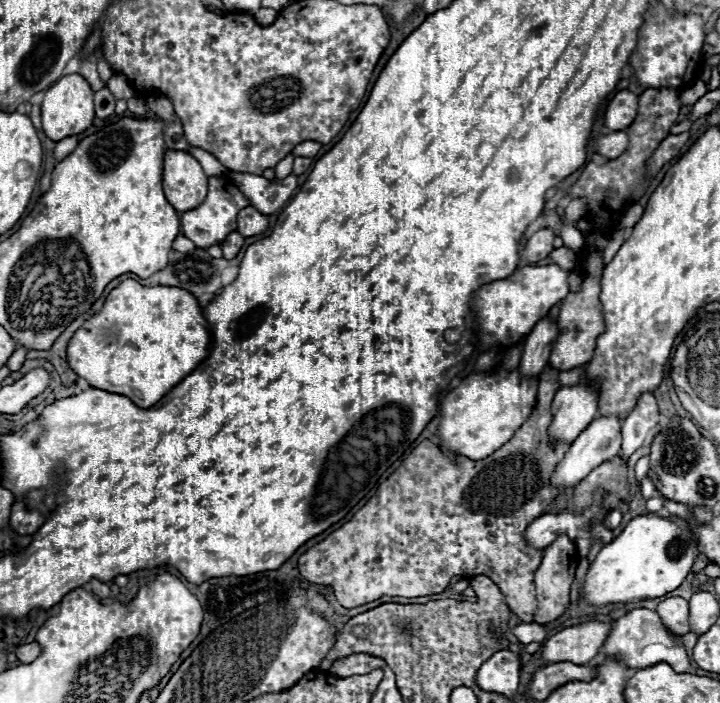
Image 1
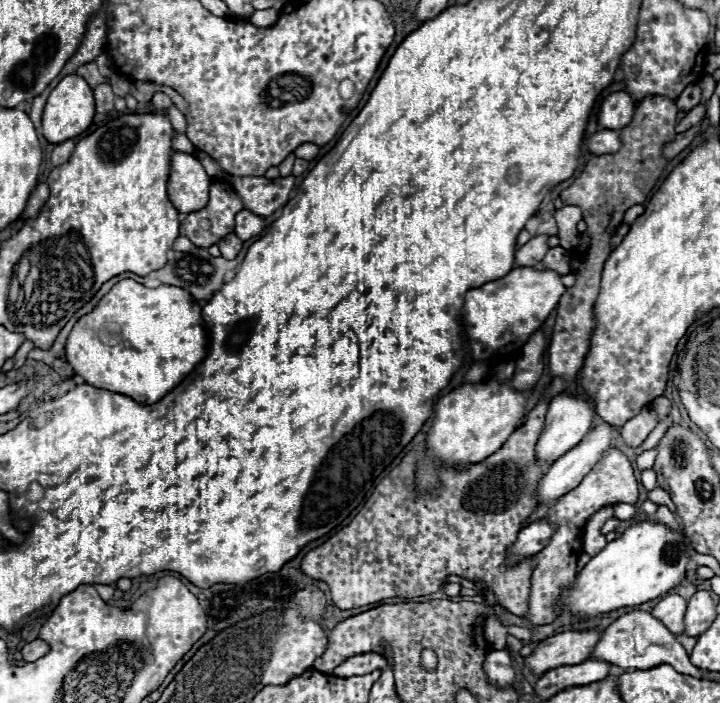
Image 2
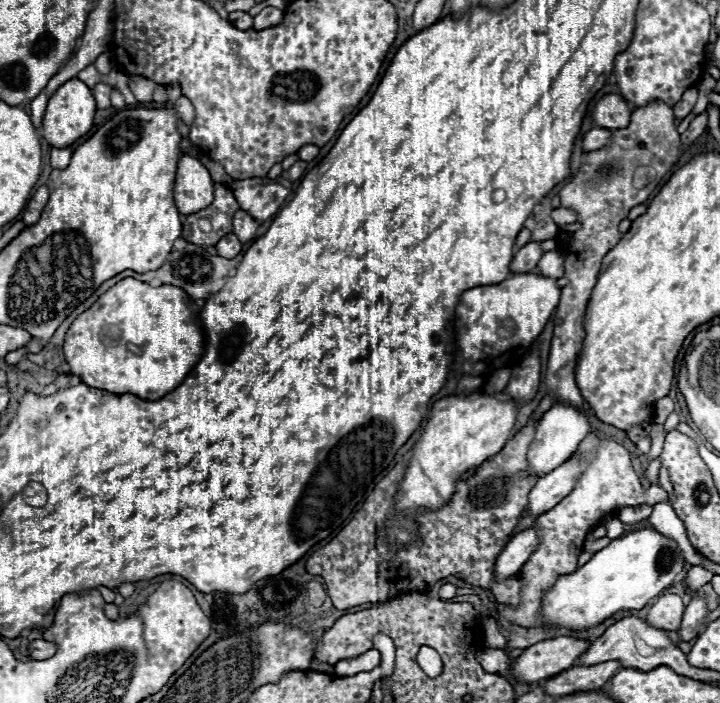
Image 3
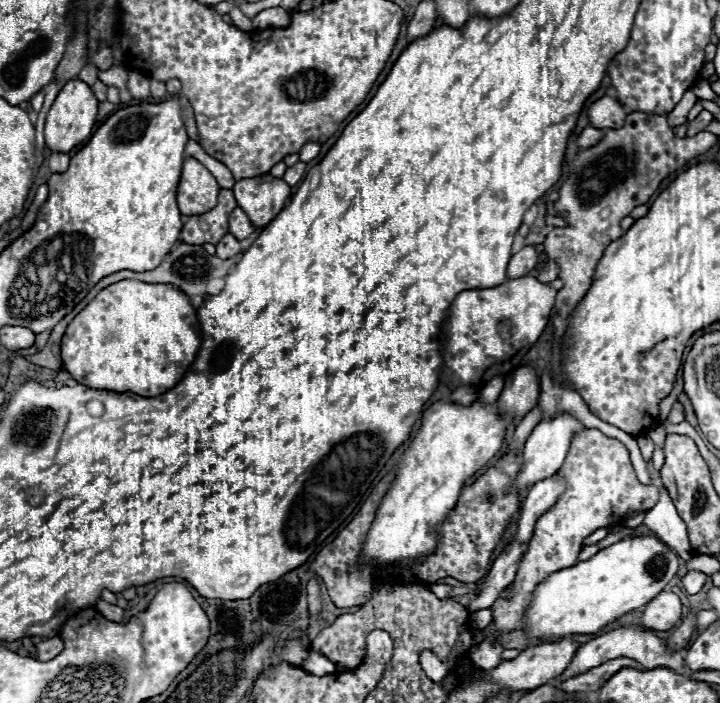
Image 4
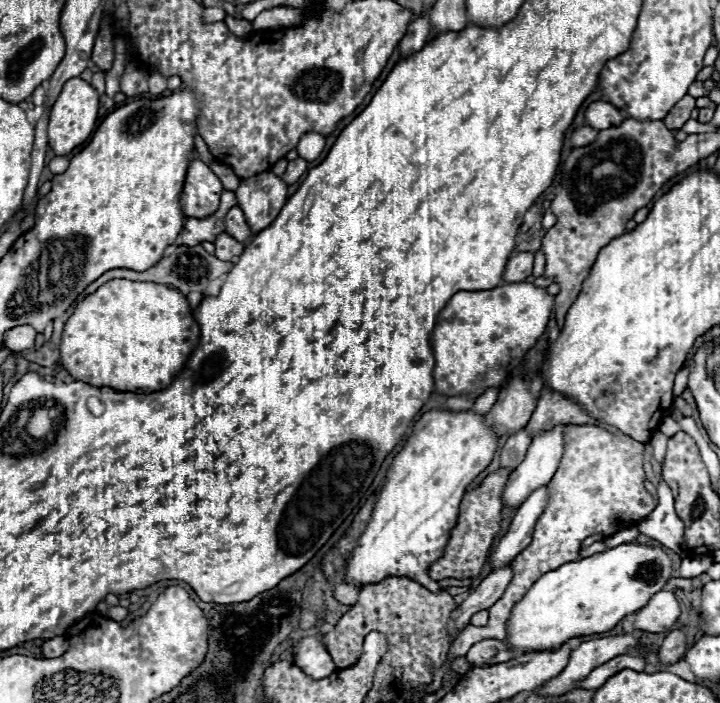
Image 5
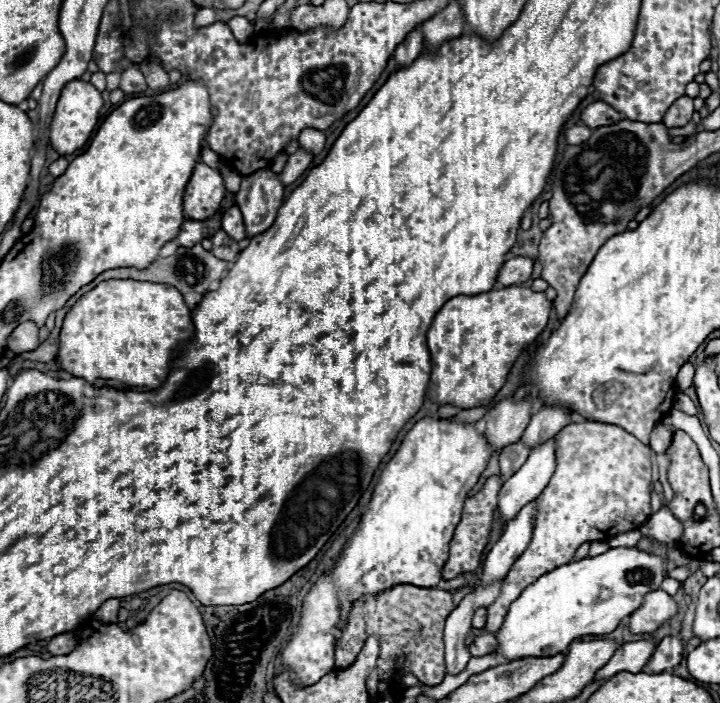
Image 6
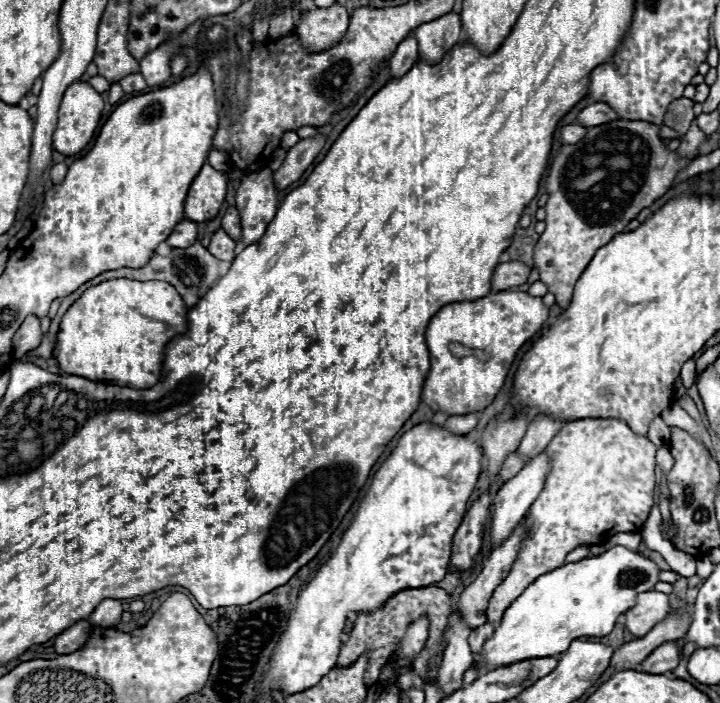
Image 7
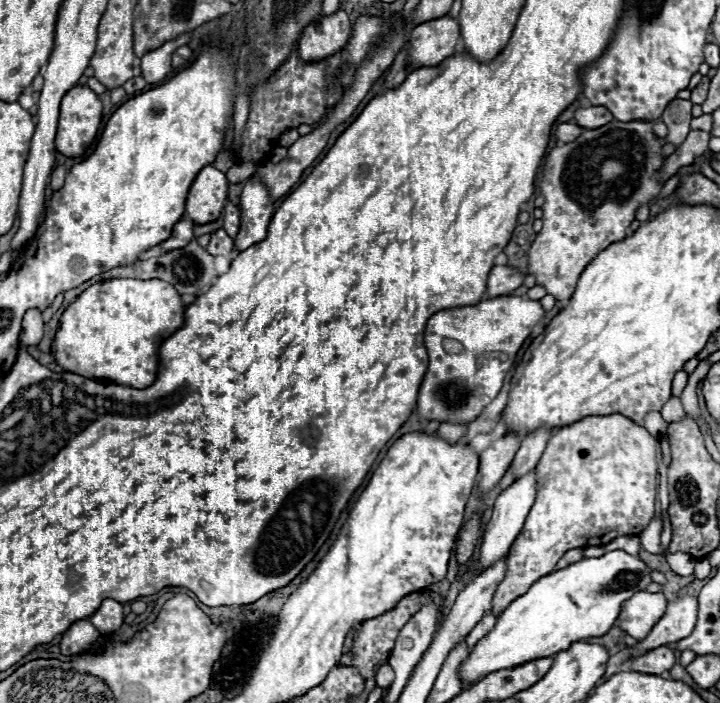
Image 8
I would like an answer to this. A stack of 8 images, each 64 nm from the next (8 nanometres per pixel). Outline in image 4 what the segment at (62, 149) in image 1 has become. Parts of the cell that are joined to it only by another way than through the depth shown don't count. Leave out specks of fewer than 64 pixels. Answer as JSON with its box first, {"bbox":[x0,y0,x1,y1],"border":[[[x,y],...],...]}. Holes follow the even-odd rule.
{"bbox":[50,152,70,172],"border":[[[54,152],[50,156],[50,170],[52,172],[64,172],[68,168],[68,162],[70,162],[70,154],[60,154],[60,152]]]}

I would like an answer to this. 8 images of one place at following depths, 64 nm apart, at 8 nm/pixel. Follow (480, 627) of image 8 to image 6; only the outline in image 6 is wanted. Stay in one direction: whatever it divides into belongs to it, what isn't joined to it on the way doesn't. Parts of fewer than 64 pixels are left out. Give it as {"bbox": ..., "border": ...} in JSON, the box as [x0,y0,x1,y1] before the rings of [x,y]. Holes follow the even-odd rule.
{"bbox":[470,632,496,656],"border":[[[482,632],[482,634],[478,634],[474,640],[472,640],[472,644],[470,644],[470,654],[472,656],[486,656],[486,654],[490,654],[496,644],[496,636],[494,634],[490,634],[490,632]]]}

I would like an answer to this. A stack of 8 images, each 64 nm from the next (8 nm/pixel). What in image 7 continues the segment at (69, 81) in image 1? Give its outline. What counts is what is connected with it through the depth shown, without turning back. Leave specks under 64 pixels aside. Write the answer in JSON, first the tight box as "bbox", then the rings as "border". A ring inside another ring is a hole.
{"bbox":[54,84,102,156],"border":[[[70,84],[58,110],[54,148],[66,156],[82,152],[96,134],[102,108],[102,96],[90,84]]]}

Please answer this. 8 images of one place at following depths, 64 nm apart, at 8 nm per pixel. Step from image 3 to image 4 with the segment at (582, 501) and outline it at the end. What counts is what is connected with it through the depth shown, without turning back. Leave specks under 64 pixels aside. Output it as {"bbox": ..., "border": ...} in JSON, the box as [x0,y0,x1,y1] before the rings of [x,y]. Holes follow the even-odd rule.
{"bbox":[490,428,658,636],"border":[[[584,428],[572,438],[568,456],[558,474],[566,488],[556,504],[538,518],[528,550],[518,564],[516,580],[512,582],[512,596],[498,598],[490,606],[492,628],[498,636],[520,628],[524,608],[530,604],[530,594],[534,592],[536,584],[542,582],[550,572],[574,566],[586,536],[600,528],[622,524],[624,516],[630,512],[648,512],[658,502],[658,488],[638,482],[628,448],[620,440],[608,438],[596,428]]]}

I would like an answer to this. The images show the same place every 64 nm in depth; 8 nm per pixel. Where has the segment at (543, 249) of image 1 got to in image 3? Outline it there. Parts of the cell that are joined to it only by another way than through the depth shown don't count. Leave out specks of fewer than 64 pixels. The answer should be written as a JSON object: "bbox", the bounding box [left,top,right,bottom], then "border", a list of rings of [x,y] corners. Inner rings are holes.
{"bbox":[510,242,542,272],"border":[[[528,242],[524,248],[520,248],[518,254],[514,254],[514,260],[510,264],[510,272],[530,272],[532,268],[536,268],[538,260],[542,256],[540,250],[540,242]]]}

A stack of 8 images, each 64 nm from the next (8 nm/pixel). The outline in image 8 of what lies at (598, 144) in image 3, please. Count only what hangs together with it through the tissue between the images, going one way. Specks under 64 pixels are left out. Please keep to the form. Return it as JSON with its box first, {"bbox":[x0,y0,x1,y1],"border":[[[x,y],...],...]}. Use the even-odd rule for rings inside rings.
{"bbox":[556,124,584,144],"border":[[[560,124],[558,128],[556,128],[556,140],[558,142],[562,142],[562,144],[568,144],[568,142],[572,142],[572,140],[576,140],[576,136],[580,136],[580,132],[584,132],[584,128],[580,128],[580,126],[576,126],[576,124]]]}

